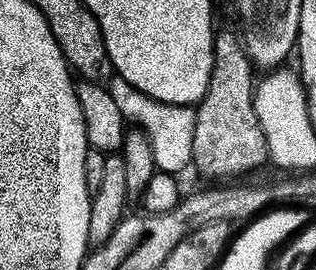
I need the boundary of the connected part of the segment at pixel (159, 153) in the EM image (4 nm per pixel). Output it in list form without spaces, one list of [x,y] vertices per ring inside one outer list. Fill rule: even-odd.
[[[113,76],[108,86],[112,99],[119,106],[123,116],[133,124],[141,127],[152,142],[154,166],[163,174],[178,175],[191,166],[192,140],[195,133],[195,108],[189,104],[162,102],[140,93],[123,78]]]

